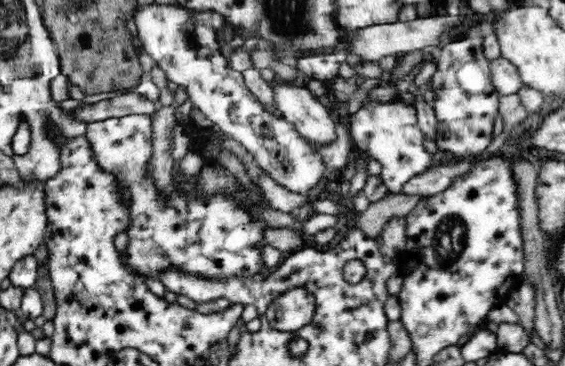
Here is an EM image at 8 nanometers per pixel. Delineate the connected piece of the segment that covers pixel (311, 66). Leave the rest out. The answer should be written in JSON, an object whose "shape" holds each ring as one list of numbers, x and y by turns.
{"shape":[[342,43,338,47,338,51,328,55,322,53,314,53,314,55,306,55,302,59,298,59,298,71,302,73,304,78,317,79,323,83,332,83,336,77,340,76,340,64,346,59,347,45]]}

